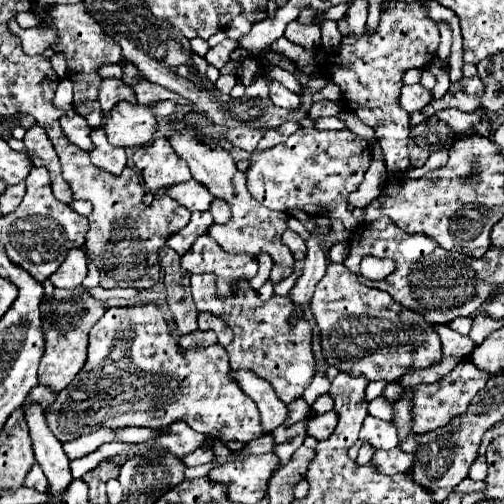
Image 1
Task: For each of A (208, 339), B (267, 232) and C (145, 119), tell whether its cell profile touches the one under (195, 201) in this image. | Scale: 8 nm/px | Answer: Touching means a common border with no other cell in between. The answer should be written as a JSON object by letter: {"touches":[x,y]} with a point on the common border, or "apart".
{"A":"apart","B":{"touches":[205,186]},"C":"apart"}

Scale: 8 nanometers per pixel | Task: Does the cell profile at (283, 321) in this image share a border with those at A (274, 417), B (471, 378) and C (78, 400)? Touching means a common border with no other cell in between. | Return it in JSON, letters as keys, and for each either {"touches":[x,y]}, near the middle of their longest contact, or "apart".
{"A":{"touches":[265,380]},"B":"apart","C":{"touches":[228,358]}}

